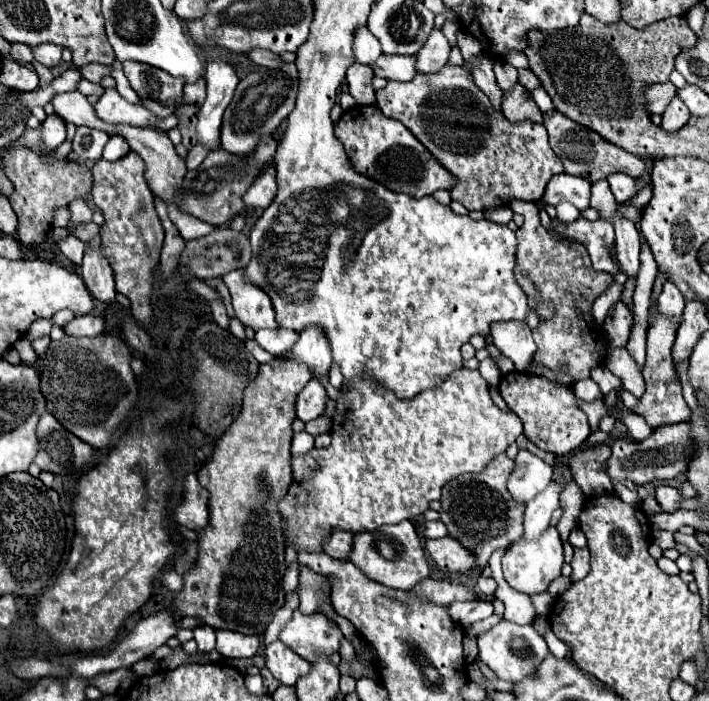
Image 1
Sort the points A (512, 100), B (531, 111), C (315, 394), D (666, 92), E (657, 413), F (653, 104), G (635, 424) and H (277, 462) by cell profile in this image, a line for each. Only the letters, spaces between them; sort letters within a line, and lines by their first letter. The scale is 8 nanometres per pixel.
A B
C
D F
E
G
H

